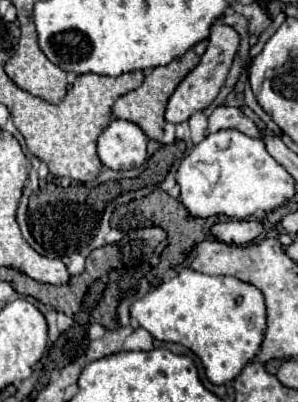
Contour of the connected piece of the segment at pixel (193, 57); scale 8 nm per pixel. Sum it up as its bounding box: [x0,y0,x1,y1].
[113,40,209,140]

